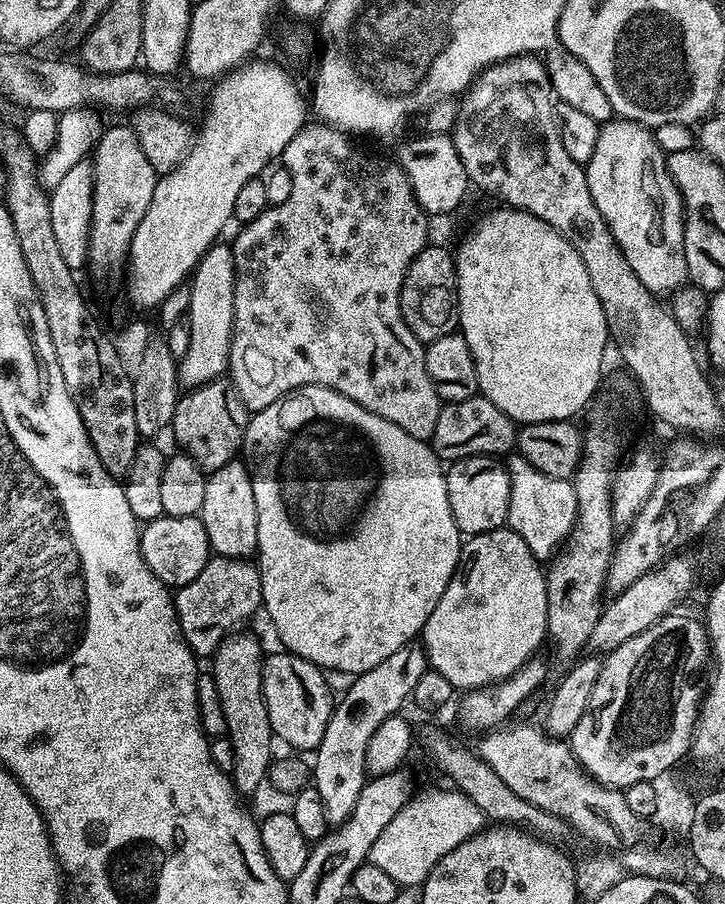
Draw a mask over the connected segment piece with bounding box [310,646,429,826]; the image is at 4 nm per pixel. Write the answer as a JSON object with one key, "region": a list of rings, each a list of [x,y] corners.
{"region":[[[409,646],[394,650],[394,654],[378,662],[378,666],[359,673],[353,679],[356,681],[345,690],[344,697],[341,700],[339,697],[326,726],[326,734],[322,734],[322,742],[314,750],[316,765],[313,763],[310,768],[311,779],[322,798],[322,806],[326,806],[329,825],[342,825],[351,817],[369,775],[370,740],[386,718],[397,715],[403,709],[400,707],[404,702],[412,700],[414,686],[418,686],[418,678],[422,678],[426,671],[429,671],[429,666],[423,647]]]}

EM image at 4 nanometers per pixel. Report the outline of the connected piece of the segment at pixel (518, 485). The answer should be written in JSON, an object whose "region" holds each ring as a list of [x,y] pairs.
{"region":[[[519,454],[509,455],[506,467],[511,484],[507,527],[513,528],[522,542],[530,546],[530,554],[534,554],[536,560],[551,561],[577,525],[579,506],[575,483],[542,474],[542,470],[530,466],[530,462]]]}

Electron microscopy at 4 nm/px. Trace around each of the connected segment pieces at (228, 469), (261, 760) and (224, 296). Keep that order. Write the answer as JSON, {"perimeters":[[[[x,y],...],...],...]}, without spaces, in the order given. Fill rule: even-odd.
{"perimeters":[[[[239,459],[232,460],[206,479],[206,498],[198,515],[208,535],[209,549],[217,556],[252,558],[257,555],[258,506],[254,502],[251,471],[240,463]]],[[[244,635],[229,637],[221,644],[214,654],[216,665],[210,668],[210,674],[218,686],[218,698],[222,698],[222,714],[226,714],[226,738],[234,746],[234,766],[230,779],[240,794],[259,790],[260,783],[263,785],[267,781],[268,767],[274,759],[274,737],[262,686],[262,651],[254,637]]],[[[226,242],[211,244],[206,254],[196,263],[196,270],[190,277],[190,306],[186,323],[190,330],[190,350],[178,362],[178,376],[188,386],[207,384],[223,377],[228,372],[228,355],[232,349],[232,327],[236,310],[234,288],[236,286],[236,262],[232,244]]]]}

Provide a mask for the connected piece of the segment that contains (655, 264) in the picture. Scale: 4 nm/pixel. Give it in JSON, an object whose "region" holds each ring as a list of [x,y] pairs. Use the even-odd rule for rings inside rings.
{"region":[[[612,118],[612,121],[601,127],[600,137],[596,143],[594,154],[588,160],[586,171],[590,198],[594,198],[594,206],[598,206],[598,214],[606,222],[606,226],[614,234],[626,262],[630,262],[630,270],[638,274],[642,286],[650,291],[663,294],[689,283],[686,254],[684,253],[684,206],[675,182],[668,175],[666,156],[656,145],[651,131],[633,120]]]}

